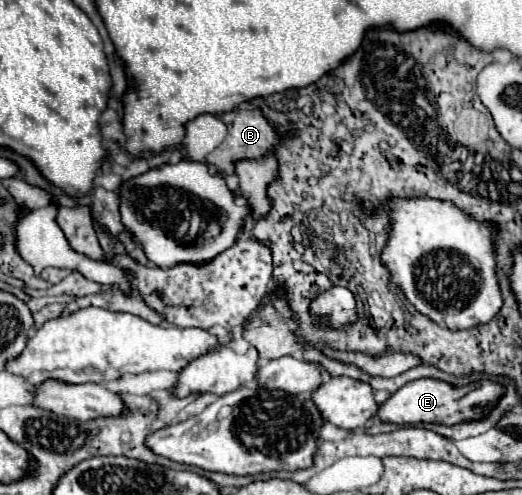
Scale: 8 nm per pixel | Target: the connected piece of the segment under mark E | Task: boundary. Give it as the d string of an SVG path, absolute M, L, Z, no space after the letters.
M416 379L406 383L400 391L396 391L386 403L382 403L378 415L382 421L390 421L396 425L414 425L414 423L438 423L438 425L458 425L466 421L484 419L504 397L504 387L496 381L484 379L472 385L452 385L442 379Z

